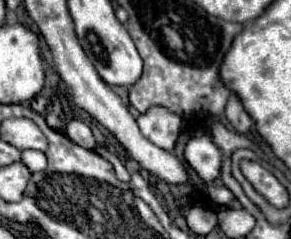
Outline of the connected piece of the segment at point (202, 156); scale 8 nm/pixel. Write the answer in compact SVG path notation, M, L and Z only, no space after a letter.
M208 133L202 137L192 137L184 149L184 155L186 155L186 161L194 167L194 171L206 183L212 183L220 177L222 155Z

